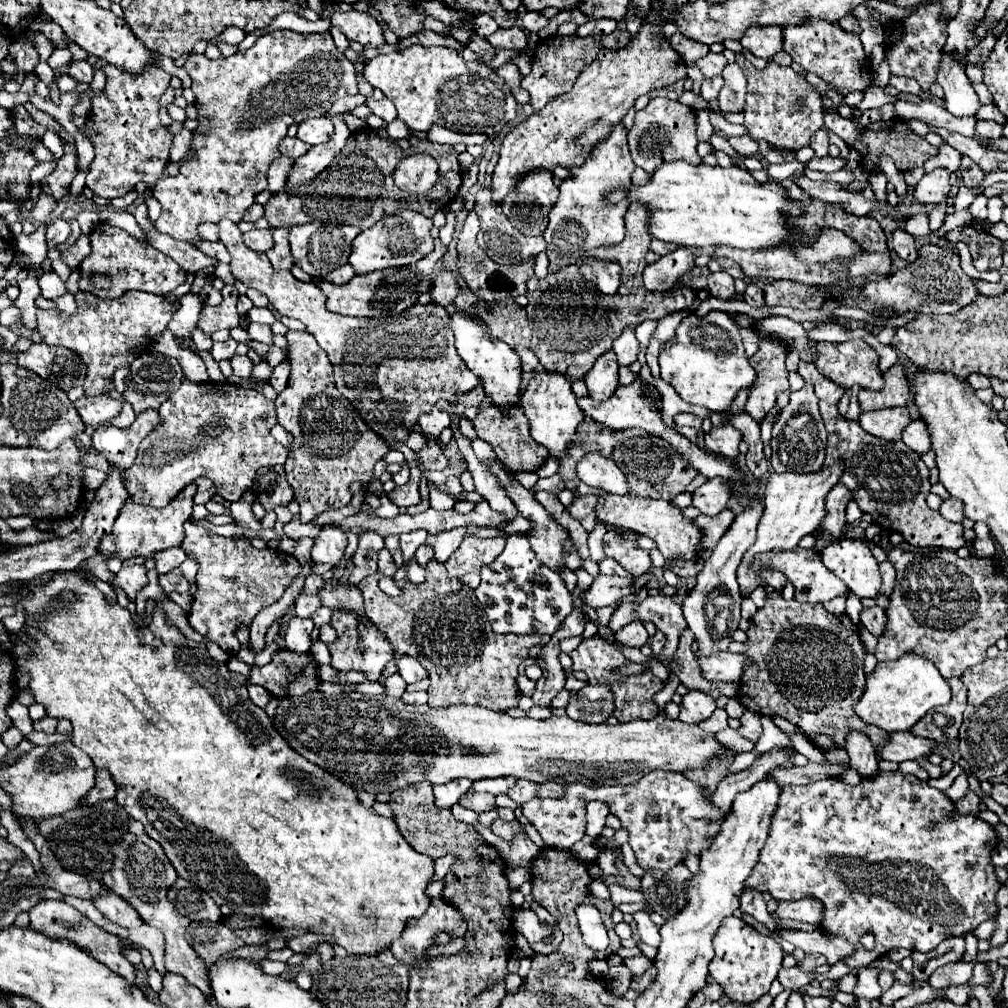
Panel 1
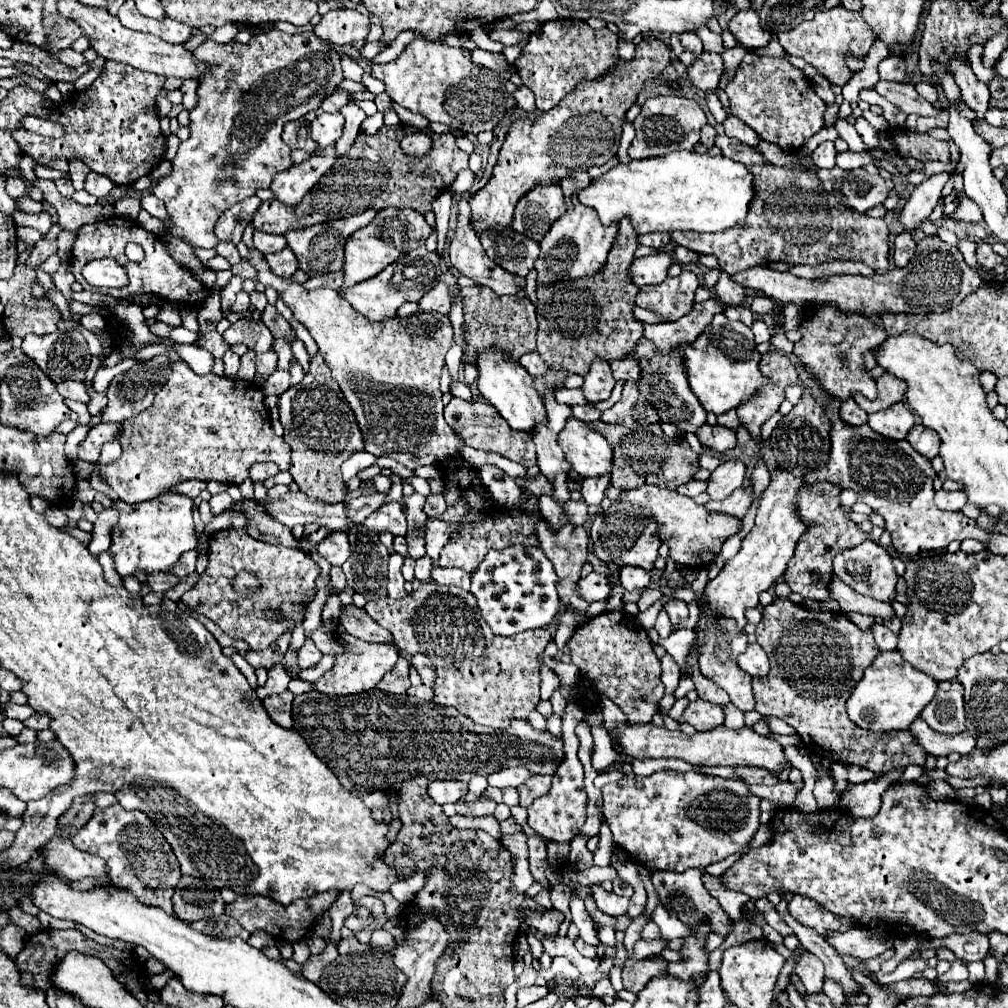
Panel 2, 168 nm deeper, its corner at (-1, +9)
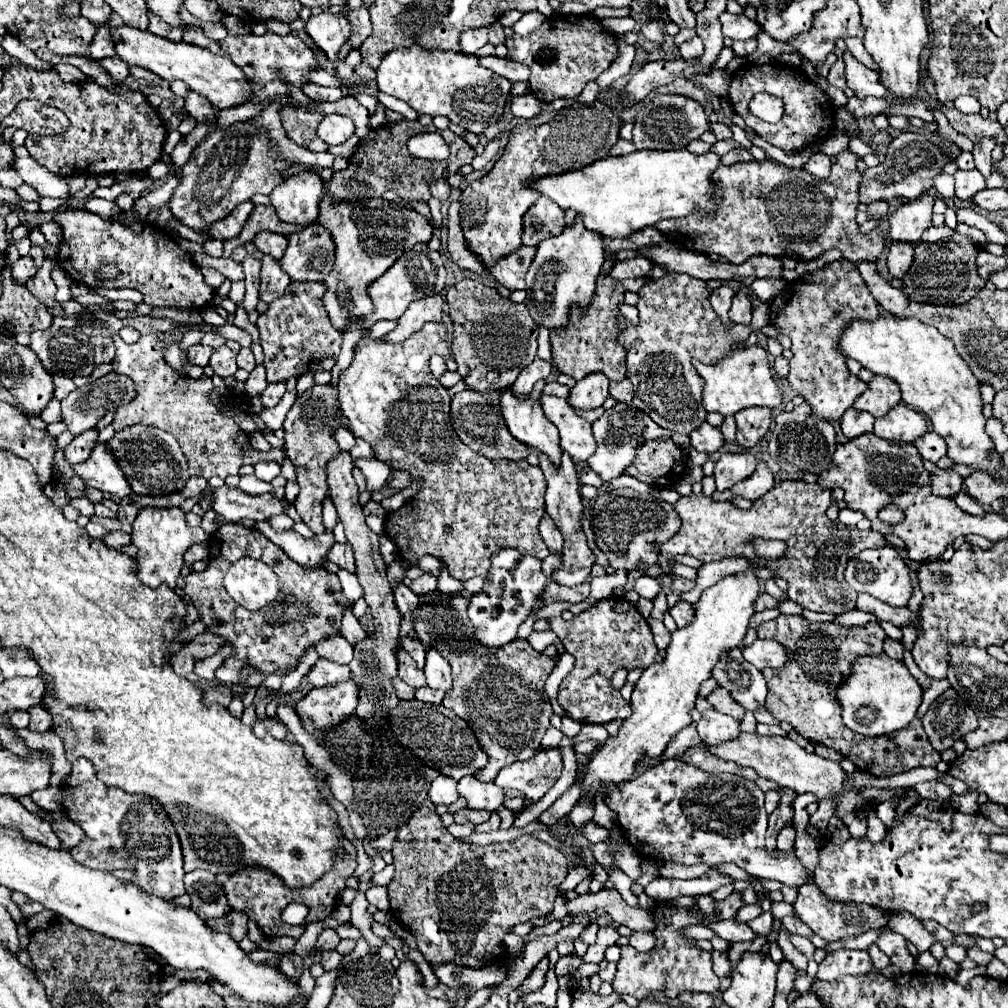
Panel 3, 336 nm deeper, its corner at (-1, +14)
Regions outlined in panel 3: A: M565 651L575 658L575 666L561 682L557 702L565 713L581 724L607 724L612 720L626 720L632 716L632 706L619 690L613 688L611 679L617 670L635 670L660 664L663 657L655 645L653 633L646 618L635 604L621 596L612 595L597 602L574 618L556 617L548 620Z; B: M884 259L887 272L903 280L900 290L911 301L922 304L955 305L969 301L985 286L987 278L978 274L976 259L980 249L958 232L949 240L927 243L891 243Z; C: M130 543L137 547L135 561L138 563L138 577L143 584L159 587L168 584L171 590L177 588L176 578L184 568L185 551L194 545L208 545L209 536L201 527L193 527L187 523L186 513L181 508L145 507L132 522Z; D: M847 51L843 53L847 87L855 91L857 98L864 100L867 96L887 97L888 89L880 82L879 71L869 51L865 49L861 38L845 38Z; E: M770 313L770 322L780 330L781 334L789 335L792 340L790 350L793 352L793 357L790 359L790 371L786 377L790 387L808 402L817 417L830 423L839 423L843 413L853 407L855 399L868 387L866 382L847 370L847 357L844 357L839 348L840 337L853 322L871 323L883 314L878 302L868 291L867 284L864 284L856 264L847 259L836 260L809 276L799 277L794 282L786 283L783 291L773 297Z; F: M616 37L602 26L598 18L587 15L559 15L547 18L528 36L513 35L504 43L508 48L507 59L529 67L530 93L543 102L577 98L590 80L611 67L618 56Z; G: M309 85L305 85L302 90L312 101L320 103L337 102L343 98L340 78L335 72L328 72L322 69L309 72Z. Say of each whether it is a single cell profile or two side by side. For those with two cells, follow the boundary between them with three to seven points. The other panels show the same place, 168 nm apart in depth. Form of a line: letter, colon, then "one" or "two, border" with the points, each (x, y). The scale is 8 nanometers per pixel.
A: one
B: two, border (916, 246), (910, 266), (902, 276), (902, 279)
C: one
D: two, border (847, 51), (869, 68), (876, 70)
E: one
F: one
G: two, border (310, 83), (313, 82), (327, 87), (338, 87)

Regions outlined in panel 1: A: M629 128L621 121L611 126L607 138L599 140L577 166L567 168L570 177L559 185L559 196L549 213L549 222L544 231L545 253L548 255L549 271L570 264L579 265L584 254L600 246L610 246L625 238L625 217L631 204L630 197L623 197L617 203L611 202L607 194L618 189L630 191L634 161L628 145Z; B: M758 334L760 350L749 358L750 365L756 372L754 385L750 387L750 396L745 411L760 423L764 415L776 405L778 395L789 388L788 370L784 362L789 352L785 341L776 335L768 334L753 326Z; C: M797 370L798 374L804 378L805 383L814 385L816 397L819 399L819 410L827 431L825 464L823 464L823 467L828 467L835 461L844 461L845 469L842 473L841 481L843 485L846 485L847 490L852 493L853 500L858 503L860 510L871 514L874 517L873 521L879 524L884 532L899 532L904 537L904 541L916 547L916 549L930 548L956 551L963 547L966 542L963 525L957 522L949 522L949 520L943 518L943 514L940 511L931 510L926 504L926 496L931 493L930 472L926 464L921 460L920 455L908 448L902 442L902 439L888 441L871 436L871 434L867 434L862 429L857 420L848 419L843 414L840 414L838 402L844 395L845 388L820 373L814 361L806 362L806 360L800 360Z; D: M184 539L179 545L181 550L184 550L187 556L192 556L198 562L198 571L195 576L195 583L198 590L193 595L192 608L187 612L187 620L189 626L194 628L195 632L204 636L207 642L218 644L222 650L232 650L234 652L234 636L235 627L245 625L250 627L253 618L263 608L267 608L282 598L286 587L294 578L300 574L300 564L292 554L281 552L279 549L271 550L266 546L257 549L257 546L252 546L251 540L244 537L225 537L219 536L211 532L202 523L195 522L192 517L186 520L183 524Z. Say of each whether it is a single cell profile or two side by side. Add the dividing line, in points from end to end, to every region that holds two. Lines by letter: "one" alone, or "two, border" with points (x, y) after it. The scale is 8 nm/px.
A: one
B: one
C: one
D: one

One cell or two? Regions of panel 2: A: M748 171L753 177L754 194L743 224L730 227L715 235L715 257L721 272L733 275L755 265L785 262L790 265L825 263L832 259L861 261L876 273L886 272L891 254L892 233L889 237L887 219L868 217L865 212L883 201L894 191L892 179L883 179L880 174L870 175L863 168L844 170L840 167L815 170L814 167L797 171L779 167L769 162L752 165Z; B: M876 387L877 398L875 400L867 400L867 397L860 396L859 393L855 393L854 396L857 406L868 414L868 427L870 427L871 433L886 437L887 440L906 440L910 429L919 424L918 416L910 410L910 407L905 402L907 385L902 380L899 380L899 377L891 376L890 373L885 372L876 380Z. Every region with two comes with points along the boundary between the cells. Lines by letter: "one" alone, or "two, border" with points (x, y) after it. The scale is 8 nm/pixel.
A: two, border (816, 170), (815, 172), (822, 187), (827, 192), (852, 208), (864, 213)
B: two, border (904, 401), (899, 401), (887, 408), (868, 414)

